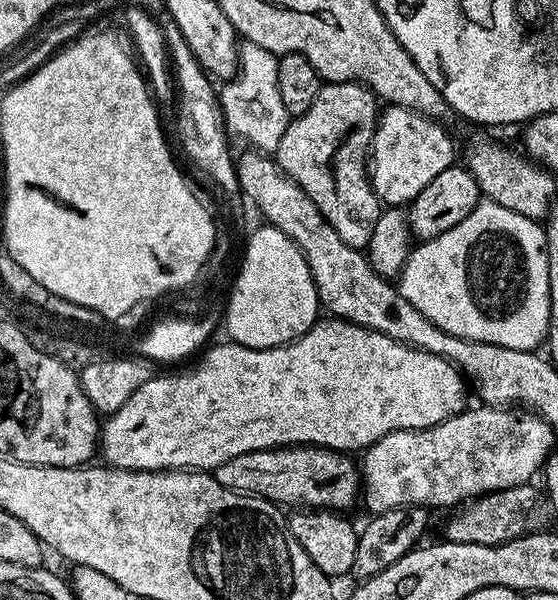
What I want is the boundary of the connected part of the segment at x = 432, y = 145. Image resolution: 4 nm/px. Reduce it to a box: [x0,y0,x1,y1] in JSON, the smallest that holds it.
[367,106,457,205]

